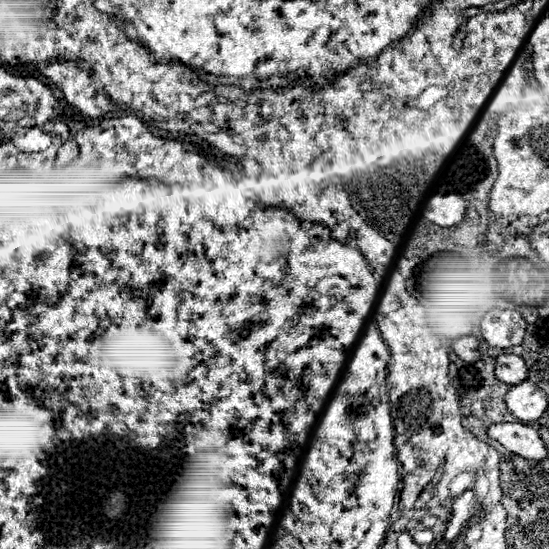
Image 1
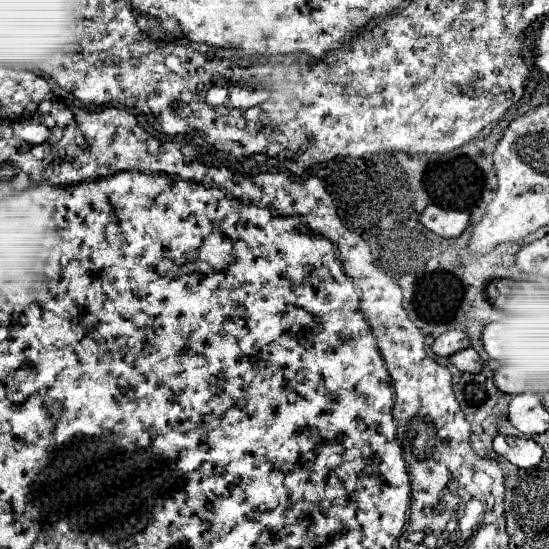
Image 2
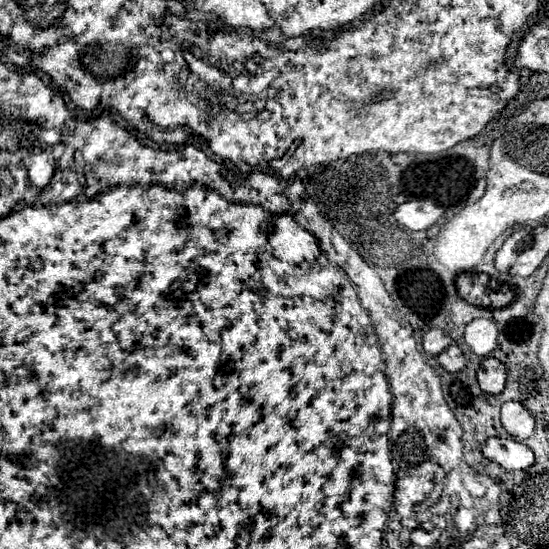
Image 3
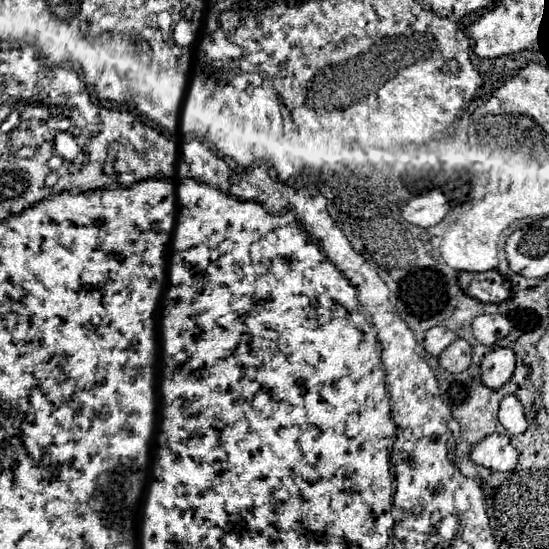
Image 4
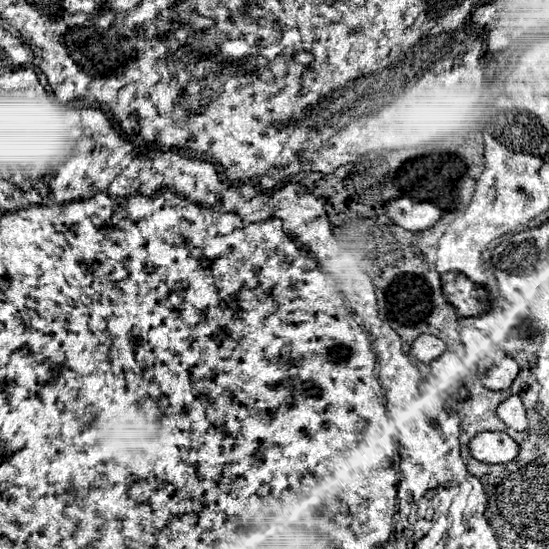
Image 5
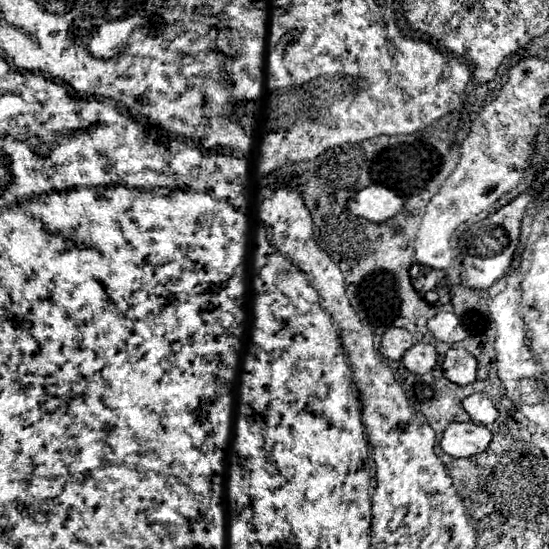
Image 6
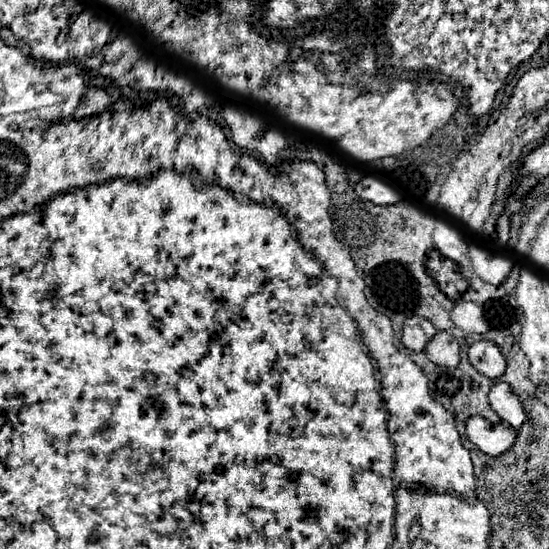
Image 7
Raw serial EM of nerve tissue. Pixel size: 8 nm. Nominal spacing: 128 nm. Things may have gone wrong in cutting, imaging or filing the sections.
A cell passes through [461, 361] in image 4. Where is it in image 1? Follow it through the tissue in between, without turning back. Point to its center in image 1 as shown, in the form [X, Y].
[468, 348]

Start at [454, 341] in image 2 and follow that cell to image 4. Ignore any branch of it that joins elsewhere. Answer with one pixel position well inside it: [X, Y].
[437, 341]

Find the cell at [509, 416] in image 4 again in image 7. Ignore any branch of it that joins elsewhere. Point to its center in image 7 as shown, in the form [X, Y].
[504, 398]

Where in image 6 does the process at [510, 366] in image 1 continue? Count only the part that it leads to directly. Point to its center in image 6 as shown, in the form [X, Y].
[459, 366]

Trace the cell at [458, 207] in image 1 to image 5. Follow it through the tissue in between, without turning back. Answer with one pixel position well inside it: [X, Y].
[414, 216]

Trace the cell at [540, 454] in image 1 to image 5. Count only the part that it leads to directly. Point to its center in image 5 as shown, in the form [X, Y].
[489, 448]

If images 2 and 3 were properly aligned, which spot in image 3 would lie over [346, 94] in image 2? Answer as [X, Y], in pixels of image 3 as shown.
[340, 98]

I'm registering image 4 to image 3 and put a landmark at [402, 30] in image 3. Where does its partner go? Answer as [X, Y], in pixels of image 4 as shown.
[372, 12]

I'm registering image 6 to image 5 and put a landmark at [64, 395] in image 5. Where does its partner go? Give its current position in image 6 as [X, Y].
[84, 398]

